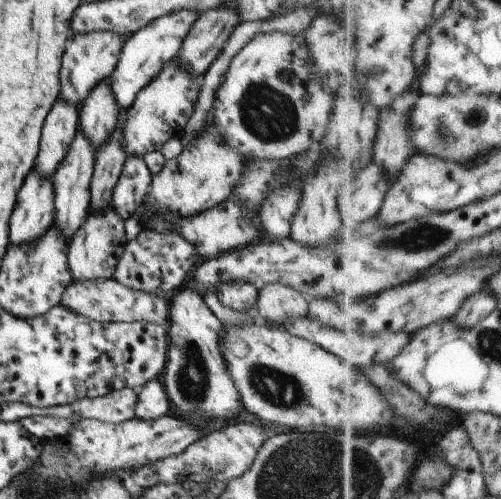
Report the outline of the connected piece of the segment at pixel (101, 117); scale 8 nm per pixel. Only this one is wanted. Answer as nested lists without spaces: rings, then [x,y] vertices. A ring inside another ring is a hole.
[[[110,75],[98,81],[84,99],[83,103],[79,103],[78,127],[85,134],[88,142],[94,147],[94,153],[96,153],[96,149],[108,140],[118,118],[119,109],[115,98],[112,96]]]

